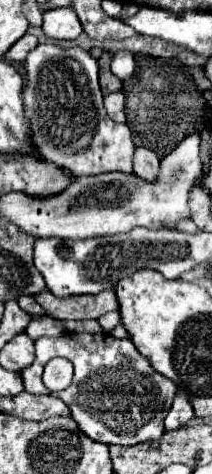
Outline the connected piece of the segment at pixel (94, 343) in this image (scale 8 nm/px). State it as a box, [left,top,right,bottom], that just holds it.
[20,333,178,447]

